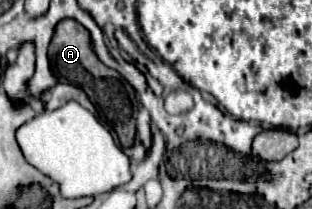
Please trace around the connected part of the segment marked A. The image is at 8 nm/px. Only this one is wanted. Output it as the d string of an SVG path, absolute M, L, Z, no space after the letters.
M64 19L56 25L52 43L48 47L50 67L60 83L70 83L80 89L84 89L90 95L90 101L96 105L100 121L110 129L116 131L122 147L132 147L136 137L136 111L138 101L134 99L134 89L128 85L128 81L114 69L106 67L96 53L92 51L90 33L74 19Z

